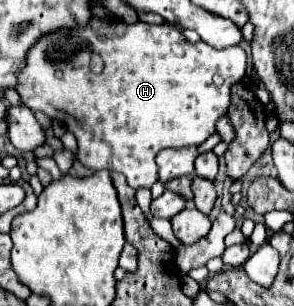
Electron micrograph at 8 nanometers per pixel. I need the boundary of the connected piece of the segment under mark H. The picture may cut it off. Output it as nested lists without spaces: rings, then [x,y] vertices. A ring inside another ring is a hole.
[[[92,17],[92,21],[88,23],[88,27],[84,29],[72,29],[72,31],[58,31],[58,33],[52,33],[44,39],[40,39],[28,53],[26,57],[26,67],[22,69],[20,73],[20,83],[16,87],[16,91],[20,93],[22,97],[22,103],[32,109],[32,111],[42,111],[46,113],[48,117],[54,117],[54,119],[60,119],[68,125],[68,129],[76,135],[78,139],[78,159],[82,165],[86,165],[88,169],[94,169],[94,171],[100,171],[100,169],[106,169],[106,171],[118,171],[118,173],[124,173],[126,179],[128,179],[128,185],[132,185],[134,189],[140,189],[140,187],[152,187],[152,183],[158,181],[158,169],[156,169],[156,153],[164,147],[186,147],[186,145],[200,145],[204,143],[212,133],[216,133],[216,121],[226,115],[228,111],[228,105],[230,105],[230,89],[232,85],[240,83],[242,77],[246,73],[246,53],[236,45],[236,47],[228,47],[228,49],[212,49],[208,43],[204,41],[198,41],[198,43],[190,43],[184,33],[168,23],[164,25],[150,25],[150,23],[134,23],[134,25],[126,25],[124,21],[116,23],[116,21],[100,21],[98,17]],[[92,53],[98,53],[102,55],[102,63],[104,63],[104,69],[102,73],[92,73],[90,69],[90,57]]]

